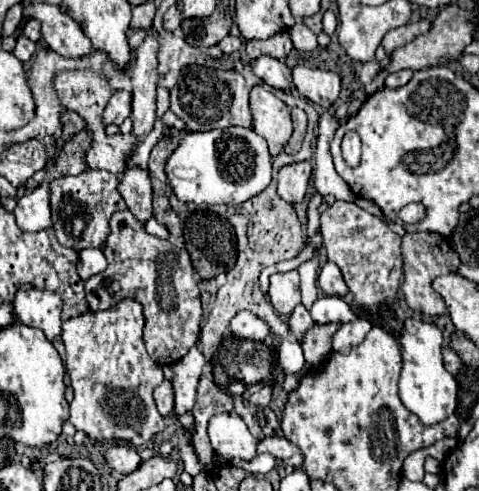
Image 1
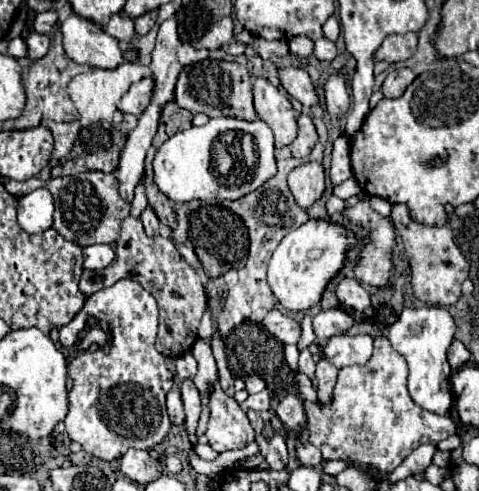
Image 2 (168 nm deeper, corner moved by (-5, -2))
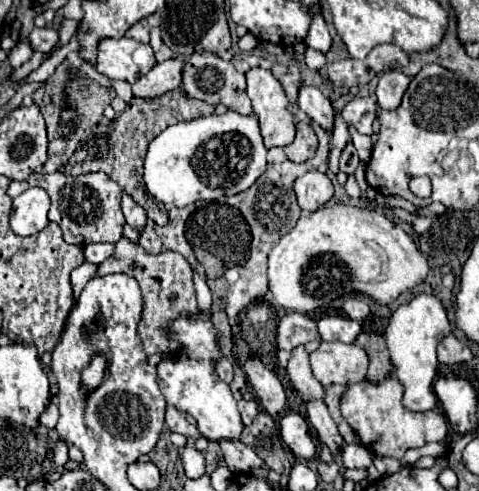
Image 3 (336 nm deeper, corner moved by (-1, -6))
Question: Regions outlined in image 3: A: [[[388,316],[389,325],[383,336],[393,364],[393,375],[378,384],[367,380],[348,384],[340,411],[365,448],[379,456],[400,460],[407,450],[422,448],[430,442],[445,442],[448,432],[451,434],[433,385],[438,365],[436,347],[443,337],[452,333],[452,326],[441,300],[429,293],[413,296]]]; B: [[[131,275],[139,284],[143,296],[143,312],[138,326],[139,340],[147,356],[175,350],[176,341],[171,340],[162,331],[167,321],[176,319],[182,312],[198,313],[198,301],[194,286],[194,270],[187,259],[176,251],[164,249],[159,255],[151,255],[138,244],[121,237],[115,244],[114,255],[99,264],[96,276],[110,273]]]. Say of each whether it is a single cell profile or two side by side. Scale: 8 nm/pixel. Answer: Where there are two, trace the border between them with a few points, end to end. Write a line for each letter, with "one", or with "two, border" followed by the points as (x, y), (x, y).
A: two, border (392, 375), (402, 386), (401, 401), (408, 410), (426, 411), (433, 408), (438, 409)
B: one

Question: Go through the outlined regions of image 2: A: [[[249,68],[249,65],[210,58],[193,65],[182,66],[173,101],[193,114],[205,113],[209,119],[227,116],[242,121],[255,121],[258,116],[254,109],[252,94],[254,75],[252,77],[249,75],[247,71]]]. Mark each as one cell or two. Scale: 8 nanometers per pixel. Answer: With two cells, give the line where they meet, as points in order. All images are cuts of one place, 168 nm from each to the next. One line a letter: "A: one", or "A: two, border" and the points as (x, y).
A: one

